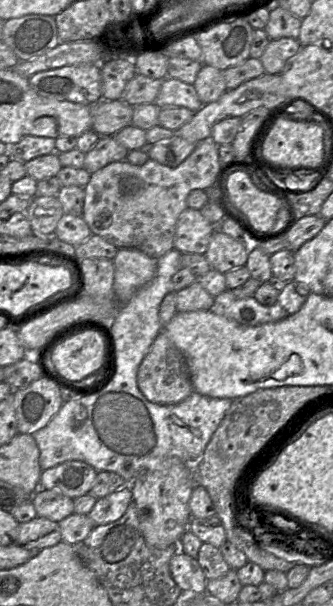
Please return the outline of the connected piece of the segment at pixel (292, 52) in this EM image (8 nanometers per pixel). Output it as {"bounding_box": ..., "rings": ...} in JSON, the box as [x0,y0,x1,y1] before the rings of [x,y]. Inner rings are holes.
{"bounding_box":[260,38,301,74],"rings":[[[295,38],[271,40],[260,60],[267,74],[281,74],[301,49]]]}

